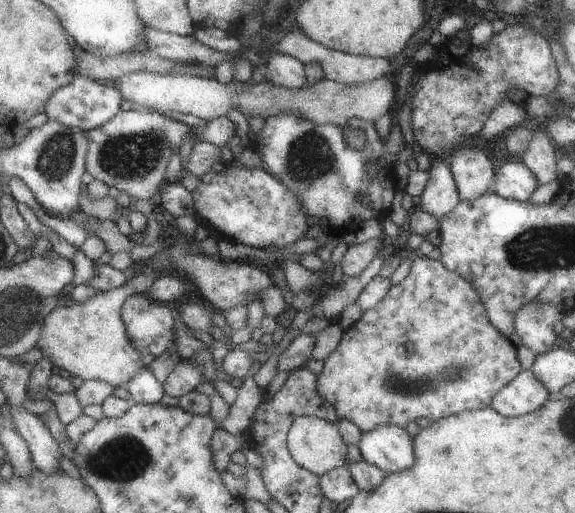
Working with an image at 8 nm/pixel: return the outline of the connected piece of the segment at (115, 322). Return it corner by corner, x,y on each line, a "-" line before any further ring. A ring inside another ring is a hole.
139,274
123,282
119,287
101,291
83,303
69,301
61,306
55,306
42,320
34,346
39,347
42,357
49,359
57,372
79,376
83,381
85,379
103,381
113,388
124,385
144,366
139,359
141,354
133,348
124,331
120,308
126,297
145,292
155,278
157,277
153,275

